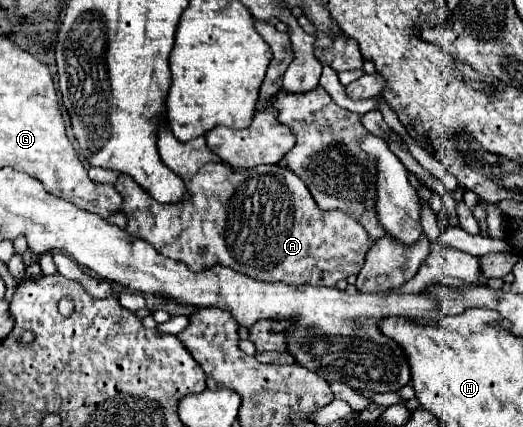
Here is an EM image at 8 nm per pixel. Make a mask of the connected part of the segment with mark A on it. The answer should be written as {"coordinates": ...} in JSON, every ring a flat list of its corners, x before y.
{"coordinates":[[164,125,160,127,160,133,158,133,158,151,160,151,162,161,186,181,186,189,188,189,188,193,190,193,190,199,186,199,186,201,182,201,182,203,176,203,176,205,162,205,162,203,154,201,152,197,148,197,148,195,144,193,144,189,140,189,140,187,136,185,136,181,132,181,132,177,128,177,128,175,120,175,118,181,116,181,116,185,114,185,114,189,116,189,116,191,122,195,122,199,124,199,122,205,120,205,120,209,118,209,118,211,122,211,122,213,128,217,128,225,126,225,124,231,130,233,132,237,140,237,140,239,148,241,148,243,154,245,154,249,156,249,158,253,162,253,164,257,186,263,188,269,194,271,194,273,200,273,202,269,212,267,212,265,226,265,226,267,232,267,232,269,238,271,238,273,242,273,242,275,246,275,246,277,254,277,254,279,258,279,258,281,284,281,284,283,296,285,296,287,300,287,300,285,328,285,328,287,332,287,332,285,336,285,338,281,348,279,350,275,358,275,358,273,360,273,360,269,362,269,362,265,364,265,364,255,366,255,368,249,370,249,370,237,368,237,366,229,364,229,362,225,358,225,352,217,348,217,346,213,340,213,340,211,322,211,322,209,318,209,318,205,316,205,316,201,312,199,310,191,306,189,304,181,300,181,300,177,296,177,288,167,282,167,282,165,260,165,260,167,252,167,252,169,232,169,232,167,228,167,216,153,212,153,212,151,206,147,206,139,204,139,204,137,192,139,192,141,188,141,188,143,180,143,180,141,168,131,168,127,164,127]]}

